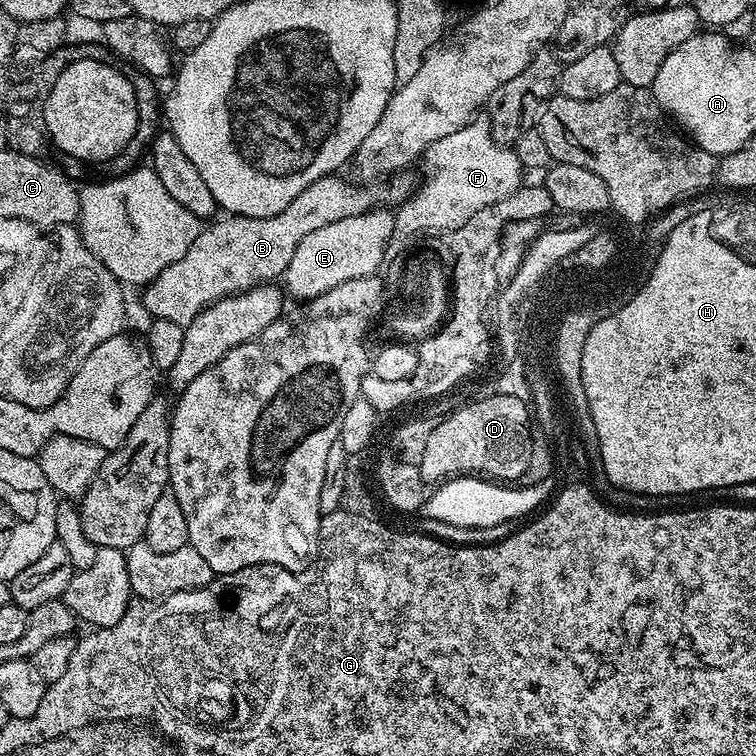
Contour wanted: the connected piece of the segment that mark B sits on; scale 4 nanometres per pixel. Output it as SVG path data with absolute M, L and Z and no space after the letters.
M340 174L323 176L318 178L318 182L306 186L306 190L302 190L302 194L298 194L282 214L274 214L270 218L228 214L223 217L225 220L213 219L201 236L194 238L190 250L186 250L178 262L170 262L158 278L143 285L145 310L149 317L187 326L207 304L236 296L265 282L279 281L290 266L290 258L294 258L294 250L298 250L298 242L302 242L306 234L314 234L314 230L322 230L322 226L330 222L342 222L342 218L354 218L368 212L381 201L389 200L384 202L396 206L407 200L414 191L414 180L412 184L406 175L393 175L392 185L381 192L376 186L347 184Z

